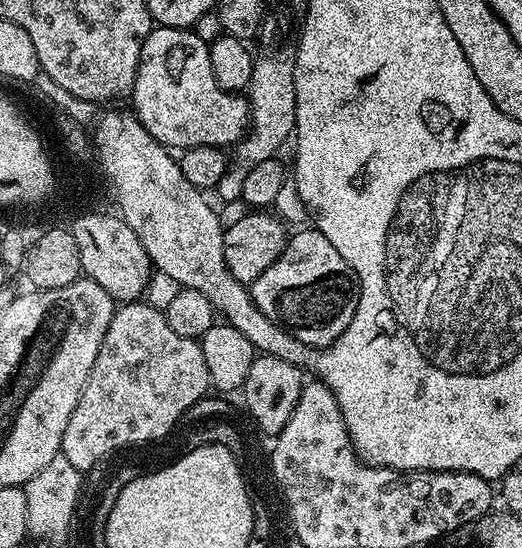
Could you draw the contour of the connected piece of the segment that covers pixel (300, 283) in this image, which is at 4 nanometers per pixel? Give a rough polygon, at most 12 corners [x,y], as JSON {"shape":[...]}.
{"shape":[[315,227],[252,281],[258,311],[302,343],[346,331],[360,278]]}

